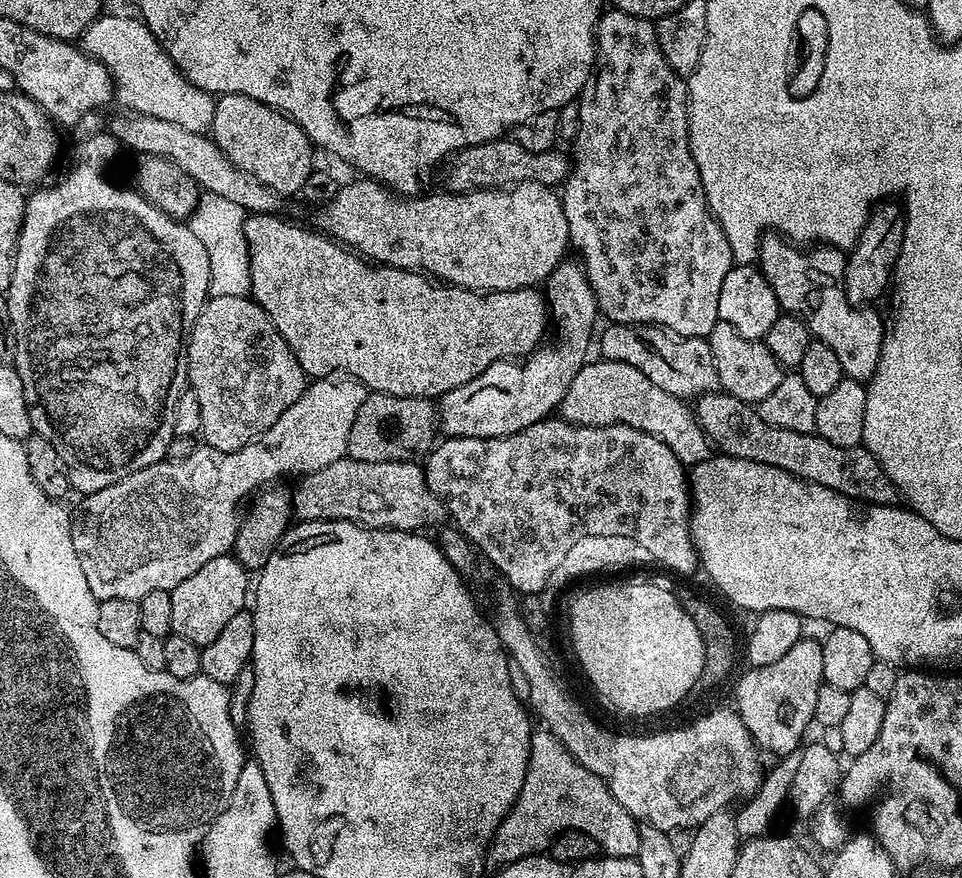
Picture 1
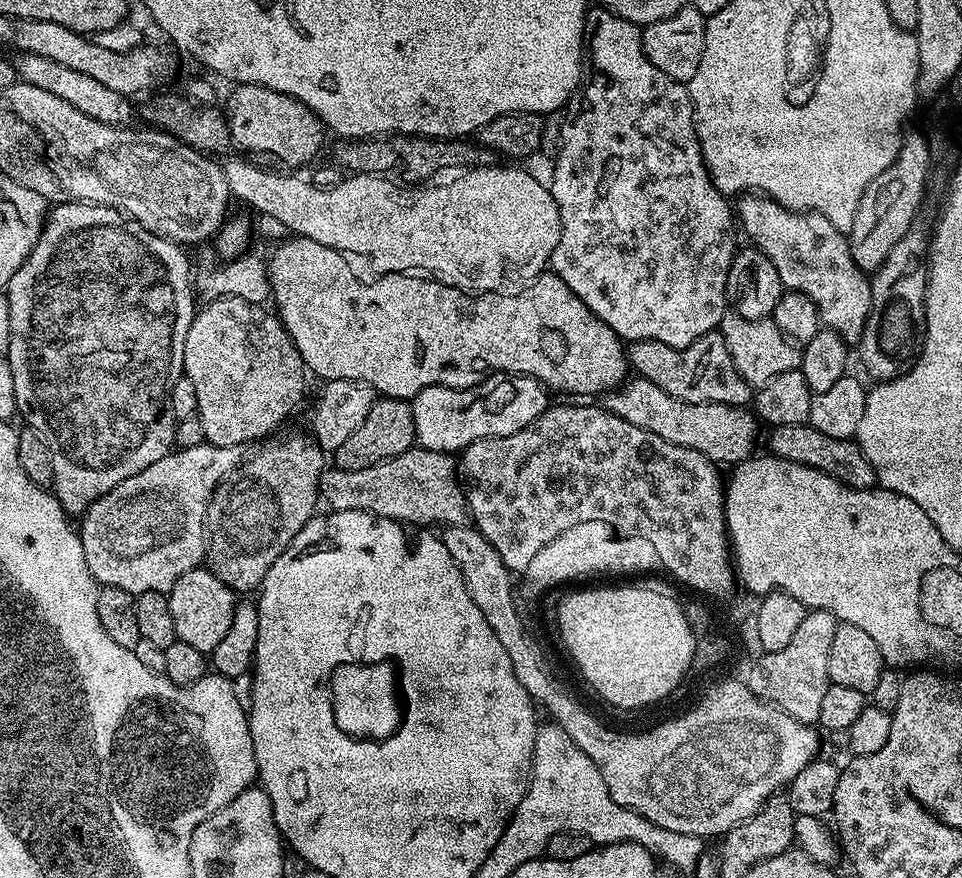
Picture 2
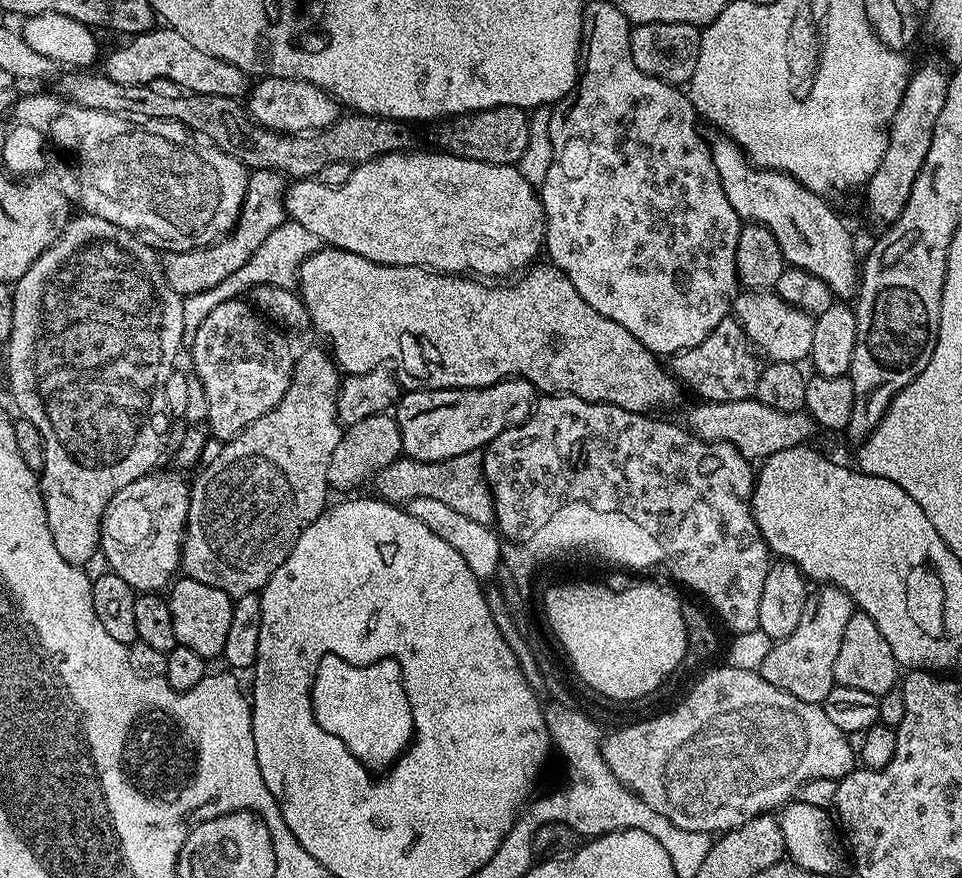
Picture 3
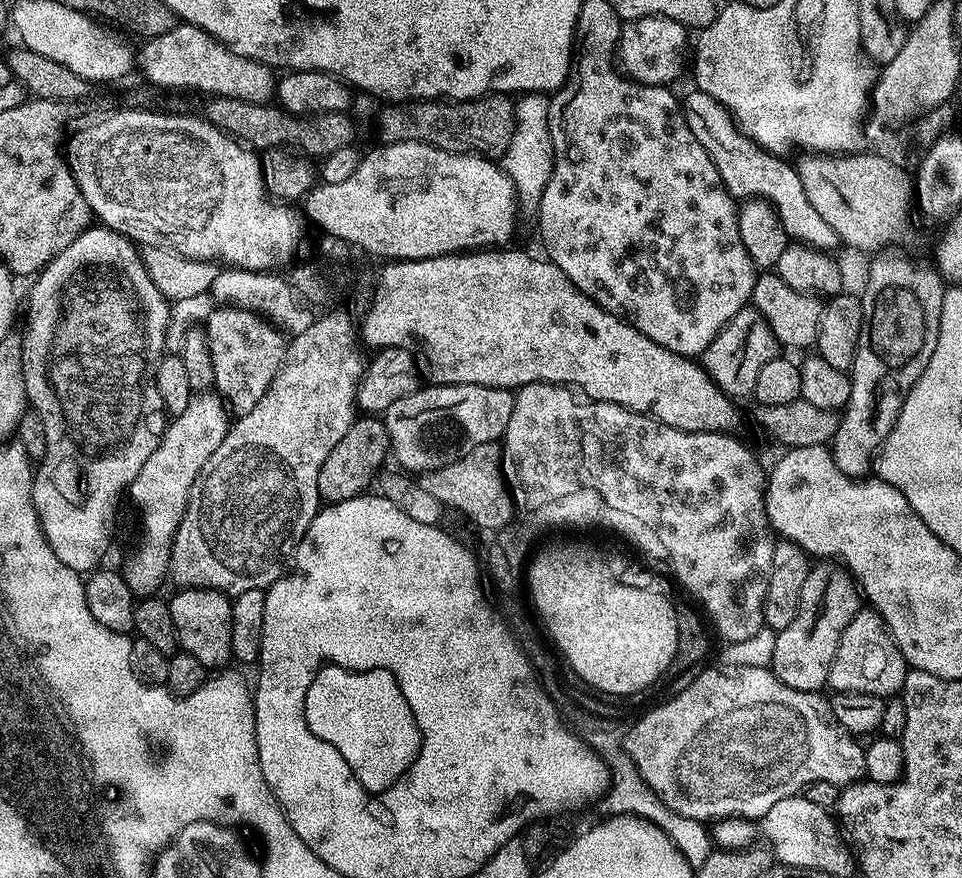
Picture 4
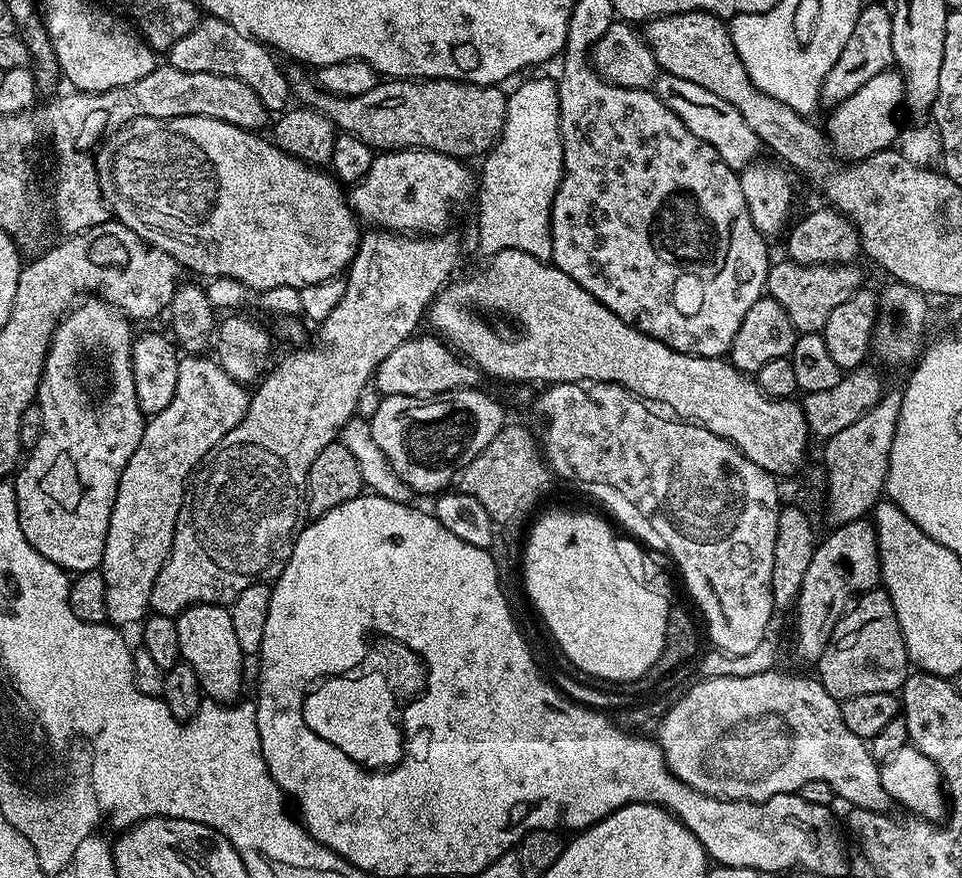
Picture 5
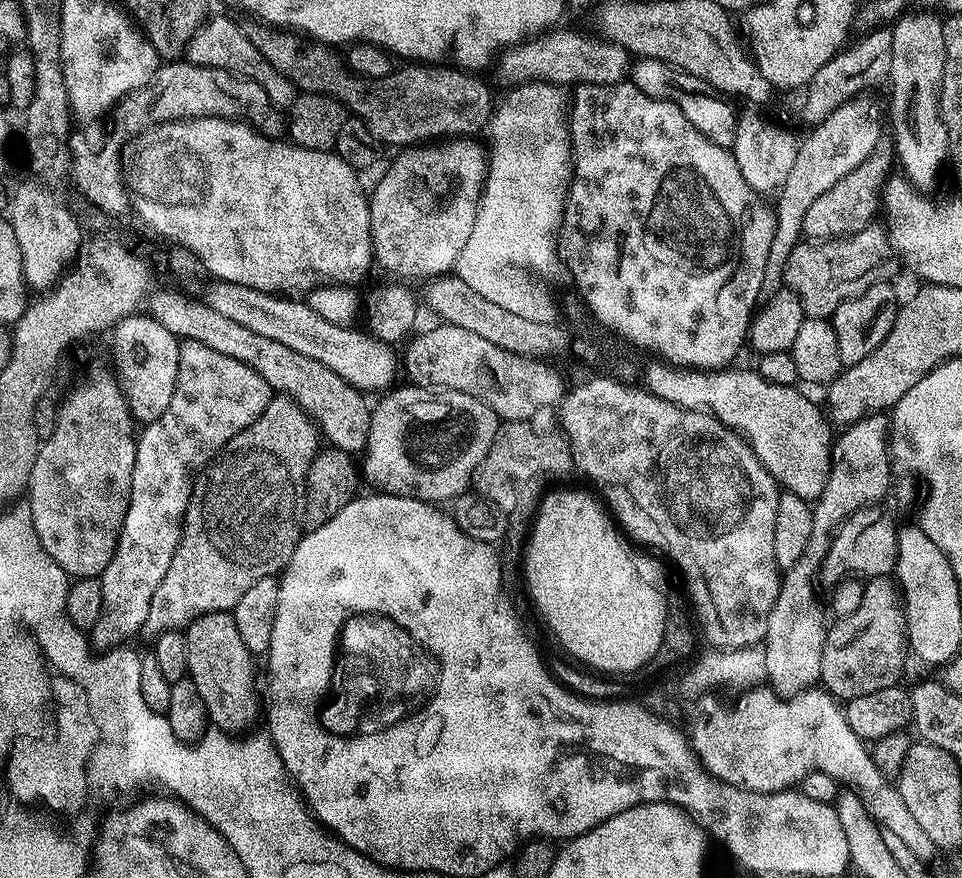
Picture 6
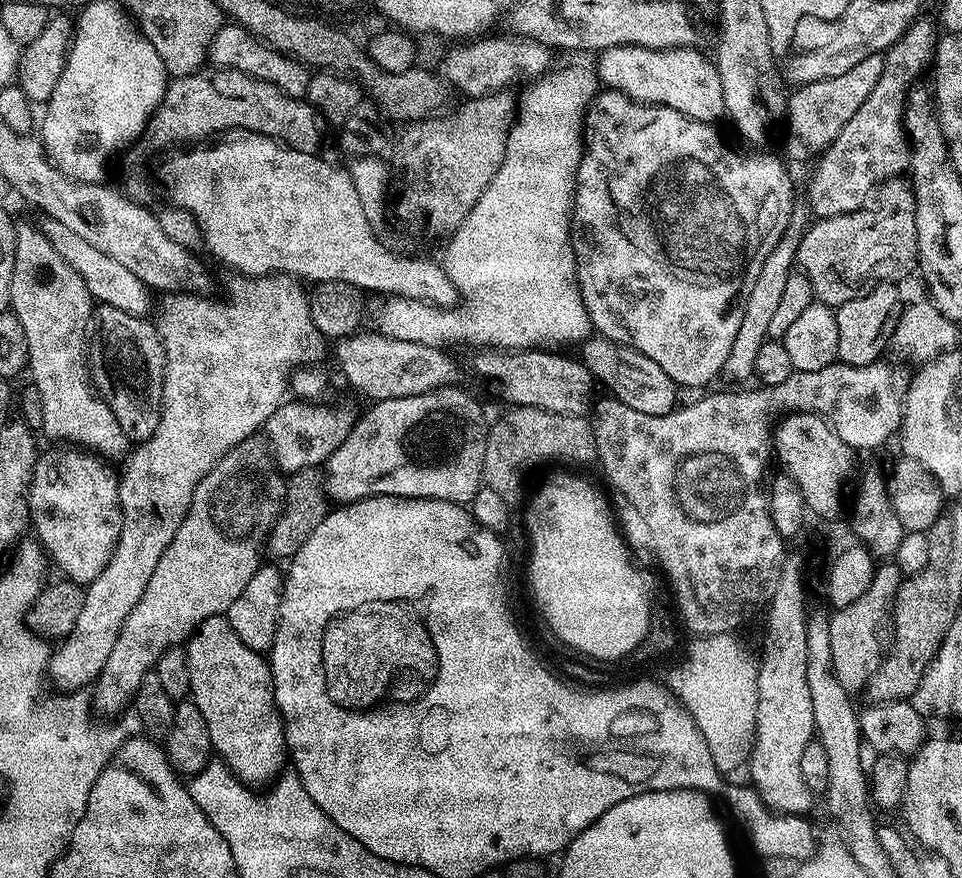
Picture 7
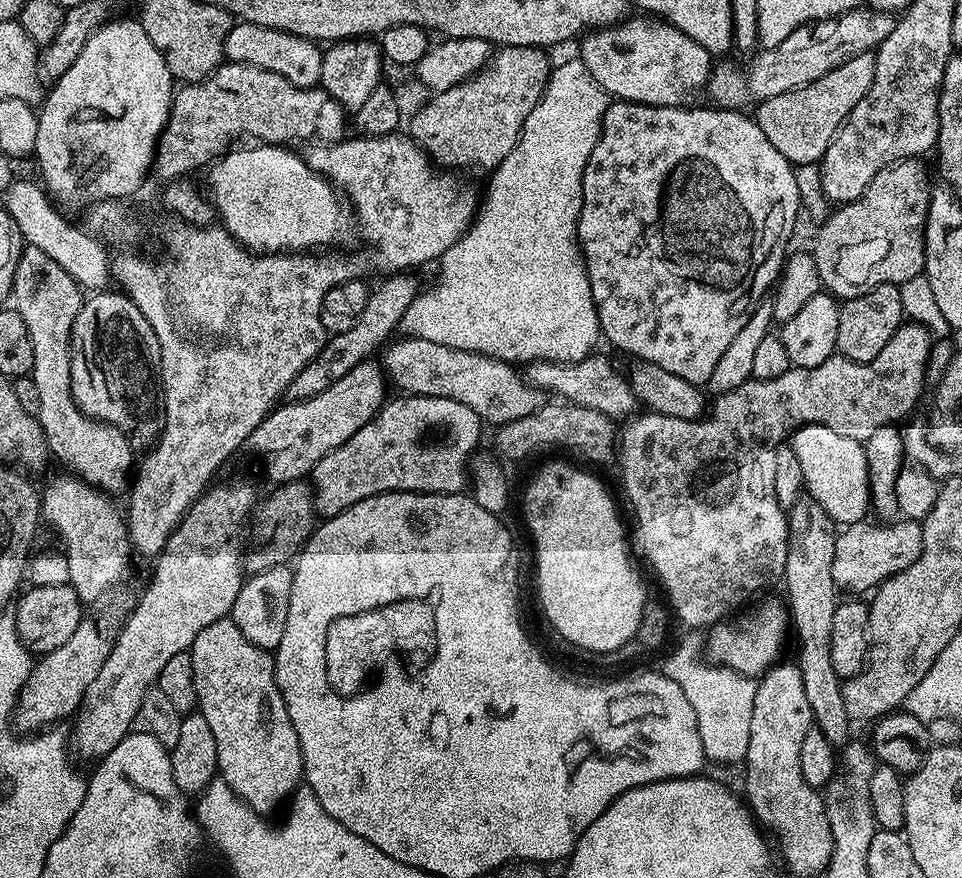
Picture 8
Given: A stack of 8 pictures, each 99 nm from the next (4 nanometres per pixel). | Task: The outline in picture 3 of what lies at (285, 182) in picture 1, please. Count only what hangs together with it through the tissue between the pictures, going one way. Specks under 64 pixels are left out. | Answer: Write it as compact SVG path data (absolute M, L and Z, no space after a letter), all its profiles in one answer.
M266 76L257 79L251 85L246 96L246 107L249 116L275 132L291 132L303 134L305 132L321 132L326 126L333 124L342 115L342 105L326 90L314 86L310 82L291 80L290 78L274 78Z

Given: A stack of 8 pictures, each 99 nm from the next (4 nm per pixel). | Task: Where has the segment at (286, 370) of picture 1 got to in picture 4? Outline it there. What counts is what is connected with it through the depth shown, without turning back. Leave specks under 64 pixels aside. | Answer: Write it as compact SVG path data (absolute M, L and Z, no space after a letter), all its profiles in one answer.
M213 307L206 321L210 362L214 362L214 388L236 416L258 406L262 394L284 361L285 337L263 316L236 308Z

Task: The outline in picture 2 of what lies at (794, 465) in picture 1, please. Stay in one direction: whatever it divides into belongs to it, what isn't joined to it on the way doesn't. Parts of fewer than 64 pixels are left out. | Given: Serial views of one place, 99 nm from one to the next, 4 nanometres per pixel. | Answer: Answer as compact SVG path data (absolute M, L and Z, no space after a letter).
M810 423L794 426L778 424L769 432L772 433L768 436L767 451L773 456L810 466L814 470L822 470L822 474L830 474L830 478L851 488L870 488L876 484L874 470L855 439L830 438L830 434L822 434L822 430Z

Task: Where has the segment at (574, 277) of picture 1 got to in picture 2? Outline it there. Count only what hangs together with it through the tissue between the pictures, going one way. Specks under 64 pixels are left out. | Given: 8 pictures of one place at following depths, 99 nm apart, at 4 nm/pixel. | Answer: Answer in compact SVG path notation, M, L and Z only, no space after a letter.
M511 372L485 375L473 388L423 388L410 401L416 444L421 448L456 454L479 440L518 434L518 430L530 426L530 422L549 407L547 395L544 385L533 376Z

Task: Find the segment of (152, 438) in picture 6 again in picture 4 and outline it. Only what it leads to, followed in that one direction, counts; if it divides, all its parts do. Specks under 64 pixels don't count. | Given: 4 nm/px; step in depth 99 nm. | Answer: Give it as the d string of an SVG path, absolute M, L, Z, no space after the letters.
M215 391L197 392L177 416L167 421L164 435L130 483L132 500L140 511L140 541L136 549L124 560L122 575L128 591L136 598L157 595L160 583L168 576L168 563L172 553L172 539L182 522L186 510L188 491L206 458L222 446L230 427L230 412Z

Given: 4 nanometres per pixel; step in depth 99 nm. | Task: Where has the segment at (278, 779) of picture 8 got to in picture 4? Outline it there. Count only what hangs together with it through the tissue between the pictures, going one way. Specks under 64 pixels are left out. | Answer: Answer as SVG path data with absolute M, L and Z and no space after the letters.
M182 588L175 593L176 597L168 600L170 618L174 618L174 630L179 651L190 654L202 662L205 670L220 670L224 663L232 660L232 602L223 592L213 588Z

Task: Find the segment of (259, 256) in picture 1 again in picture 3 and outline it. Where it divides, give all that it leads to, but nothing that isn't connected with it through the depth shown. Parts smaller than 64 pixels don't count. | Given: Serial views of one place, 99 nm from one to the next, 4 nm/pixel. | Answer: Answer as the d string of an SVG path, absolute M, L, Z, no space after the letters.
M323 246L301 262L298 295L303 300L306 310L309 311L311 327L314 331L316 330L318 335L325 336L328 339L329 345L327 344L327 347L331 350L333 359L337 362L337 367L349 376L366 374L379 369L381 366L388 366L391 360L397 360L400 363L401 370L416 383L413 385L417 389L485 388L491 384L497 384L499 380L519 378L530 381L533 388L540 394L577 396L595 404L613 404L622 410L630 410L631 412L648 414L656 410L652 408L674 403L679 398L680 392L682 393L681 385L665 365L664 368L660 365L663 363L658 359L656 353L651 352L646 346L642 346L642 342L638 338L634 338L634 334L630 334L630 330L626 330L626 326L618 326L618 322L610 322L610 318L598 314L598 310L594 310L594 306L590 306L586 302L586 298L582 298L582 294L578 294L578 290L574 290L570 278L566 278L566 274L562 274L562 270L558 270L550 262L543 263L537 263L535 266L529 267L519 277L521 280L517 284L510 285L509 288L491 288L488 285L491 283L481 282L479 279L469 278L464 274L445 274L426 268L415 268L414 266L379 264L378 262L370 262L358 254L347 252L341 248Z

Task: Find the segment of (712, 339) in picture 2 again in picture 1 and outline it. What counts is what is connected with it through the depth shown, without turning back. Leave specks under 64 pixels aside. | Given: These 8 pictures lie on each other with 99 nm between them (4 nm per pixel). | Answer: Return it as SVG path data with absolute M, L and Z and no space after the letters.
M609 323L607 327L598 336L599 355L606 360L626 362L626 366L634 366L634 370L642 370L642 374L646 374L654 386L666 390L666 394L674 394L688 402L720 388L714 354L710 354L710 346L705 337L677 338L671 332L651 324Z

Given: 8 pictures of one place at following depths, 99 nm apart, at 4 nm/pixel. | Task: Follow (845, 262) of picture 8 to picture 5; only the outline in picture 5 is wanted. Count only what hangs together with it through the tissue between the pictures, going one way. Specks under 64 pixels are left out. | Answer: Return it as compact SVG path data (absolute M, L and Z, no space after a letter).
M781 258L768 269L767 295L772 296L790 314L790 322L794 322L797 333L823 333L826 318L837 306L842 306L850 294L854 294L862 286L860 272L855 263L846 264L798 264L795 260Z

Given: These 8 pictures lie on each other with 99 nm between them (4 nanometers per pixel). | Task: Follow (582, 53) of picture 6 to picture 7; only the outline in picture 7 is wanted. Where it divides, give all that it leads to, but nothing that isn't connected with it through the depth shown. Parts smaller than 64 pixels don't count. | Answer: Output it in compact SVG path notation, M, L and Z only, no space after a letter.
M485 35L467 46L452 46L444 56L444 72L442 76L453 89L456 88L468 98L490 96L493 92L511 89L515 80L531 82L544 75L553 67L553 53L545 44L539 44L528 36Z

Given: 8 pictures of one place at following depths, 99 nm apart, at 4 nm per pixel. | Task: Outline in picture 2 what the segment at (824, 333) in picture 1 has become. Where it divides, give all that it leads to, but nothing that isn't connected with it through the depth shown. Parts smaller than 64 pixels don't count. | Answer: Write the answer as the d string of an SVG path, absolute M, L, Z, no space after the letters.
M763 194L741 195L738 203L739 227L741 224L752 239L751 247L770 258L785 289L806 294L814 302L823 327L837 332L845 344L859 345L872 305L872 281L854 262L847 235L822 214L792 212Z

